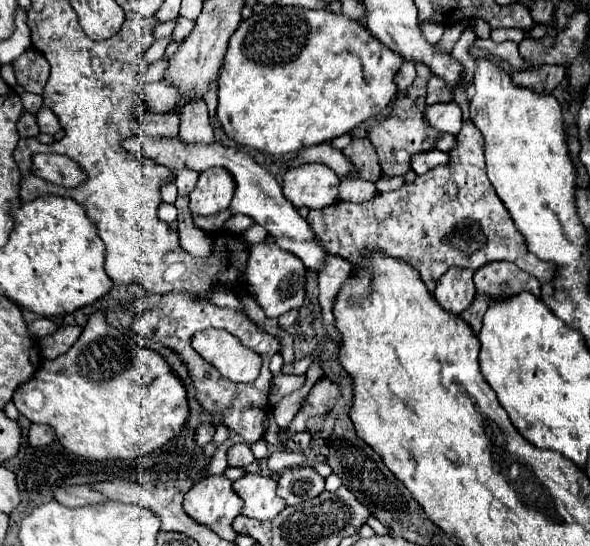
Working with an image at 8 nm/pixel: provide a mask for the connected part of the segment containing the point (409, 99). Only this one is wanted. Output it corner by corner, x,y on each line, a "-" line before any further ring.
417,65
417,77
413,85
405,91
397,93
397,99
393,103
393,111
389,113
387,119
383,119
379,125
371,127
367,133
369,141
373,143
379,159
381,159
381,171
385,177
395,177
395,175
405,175
409,171
409,161
413,155
429,151
435,147
435,139
439,131
433,127
425,125
423,121
423,111
425,111
425,95
427,95
427,81
431,79
431,73
427,67

